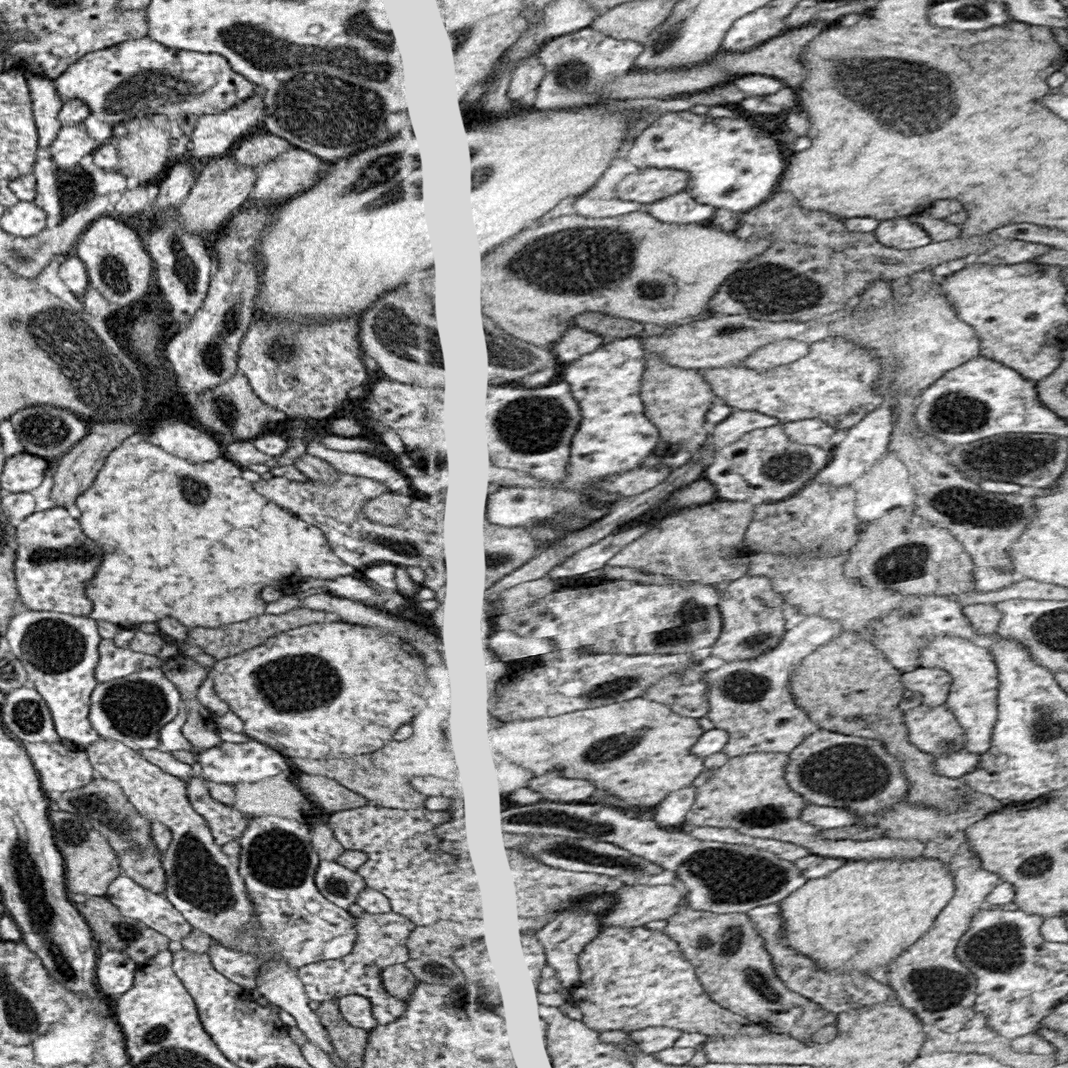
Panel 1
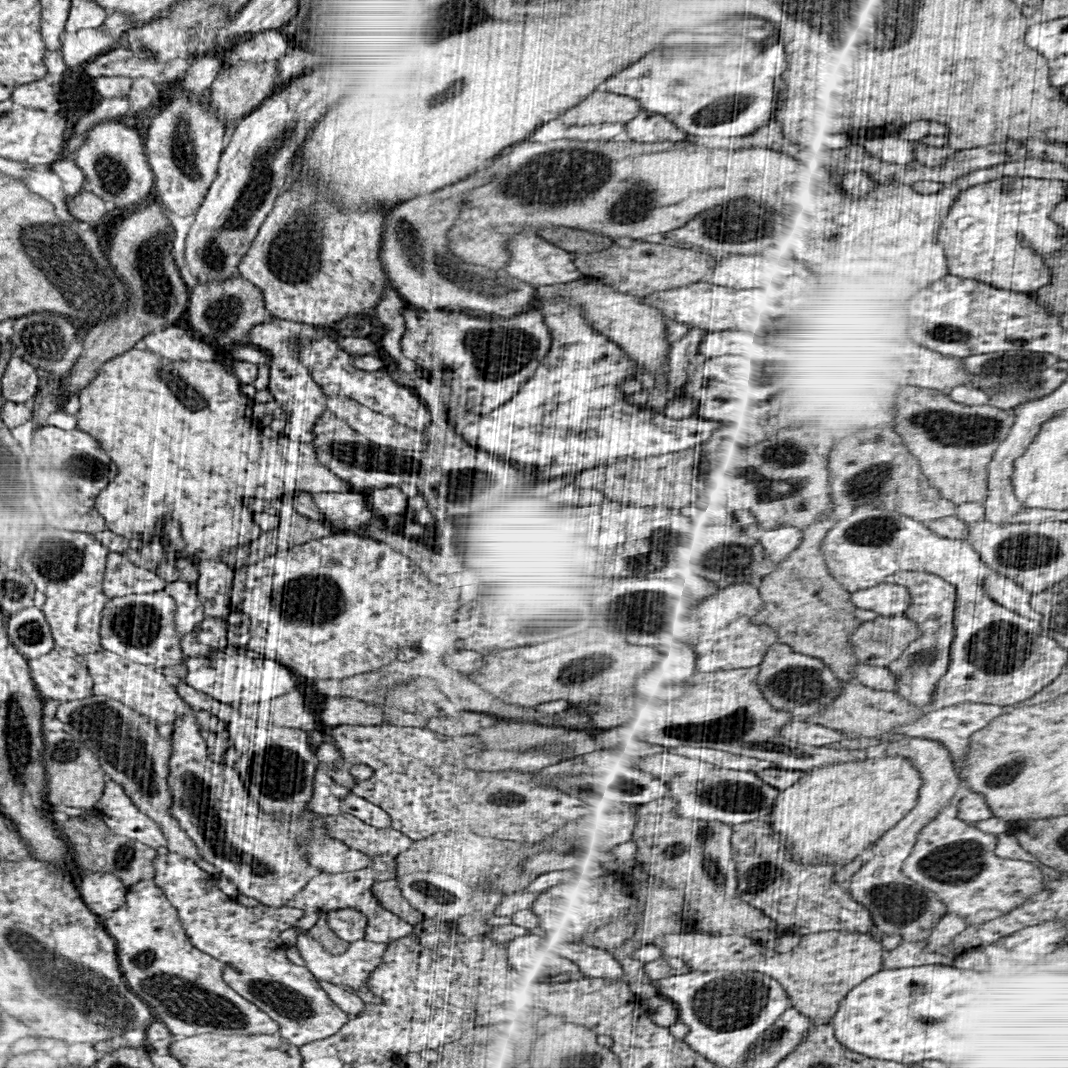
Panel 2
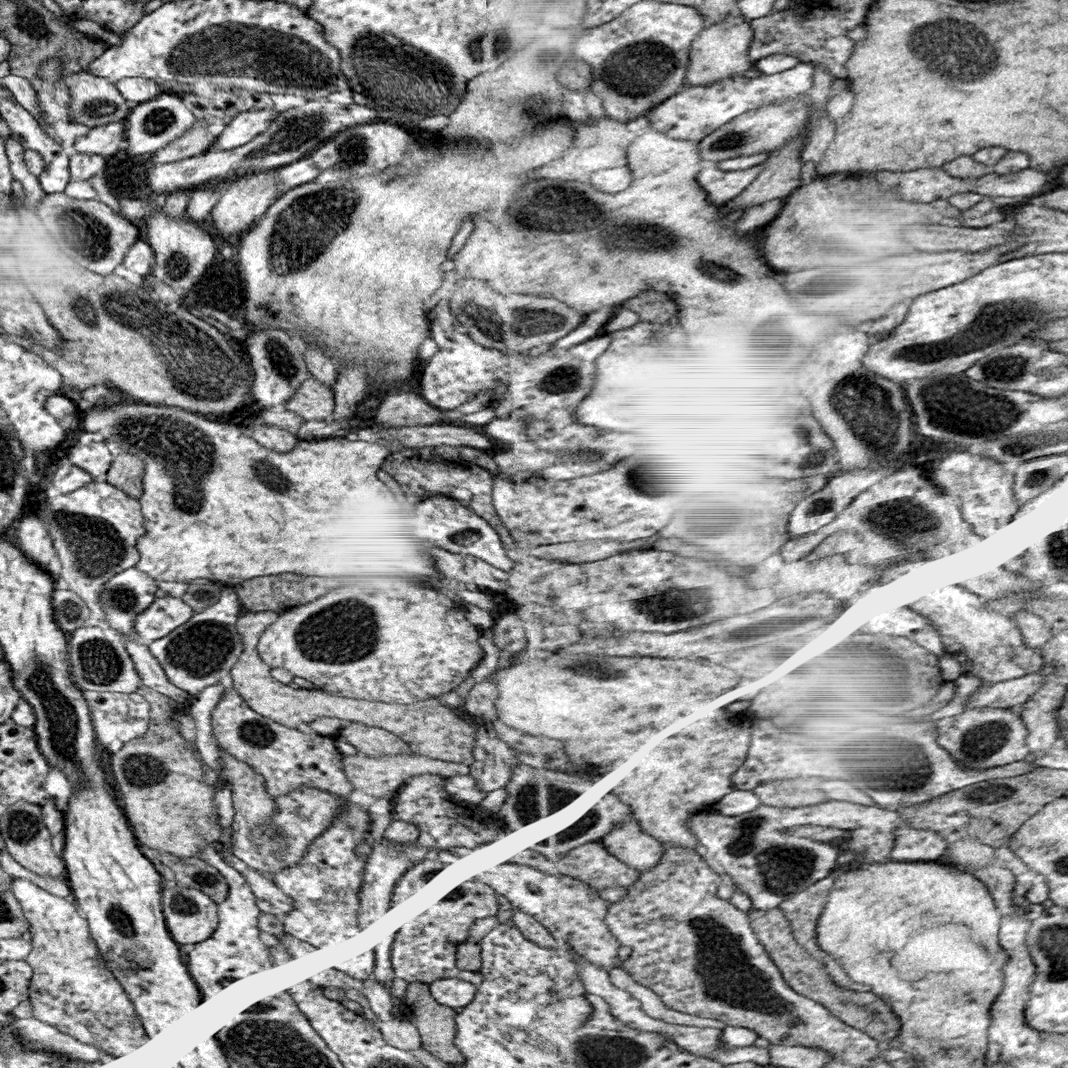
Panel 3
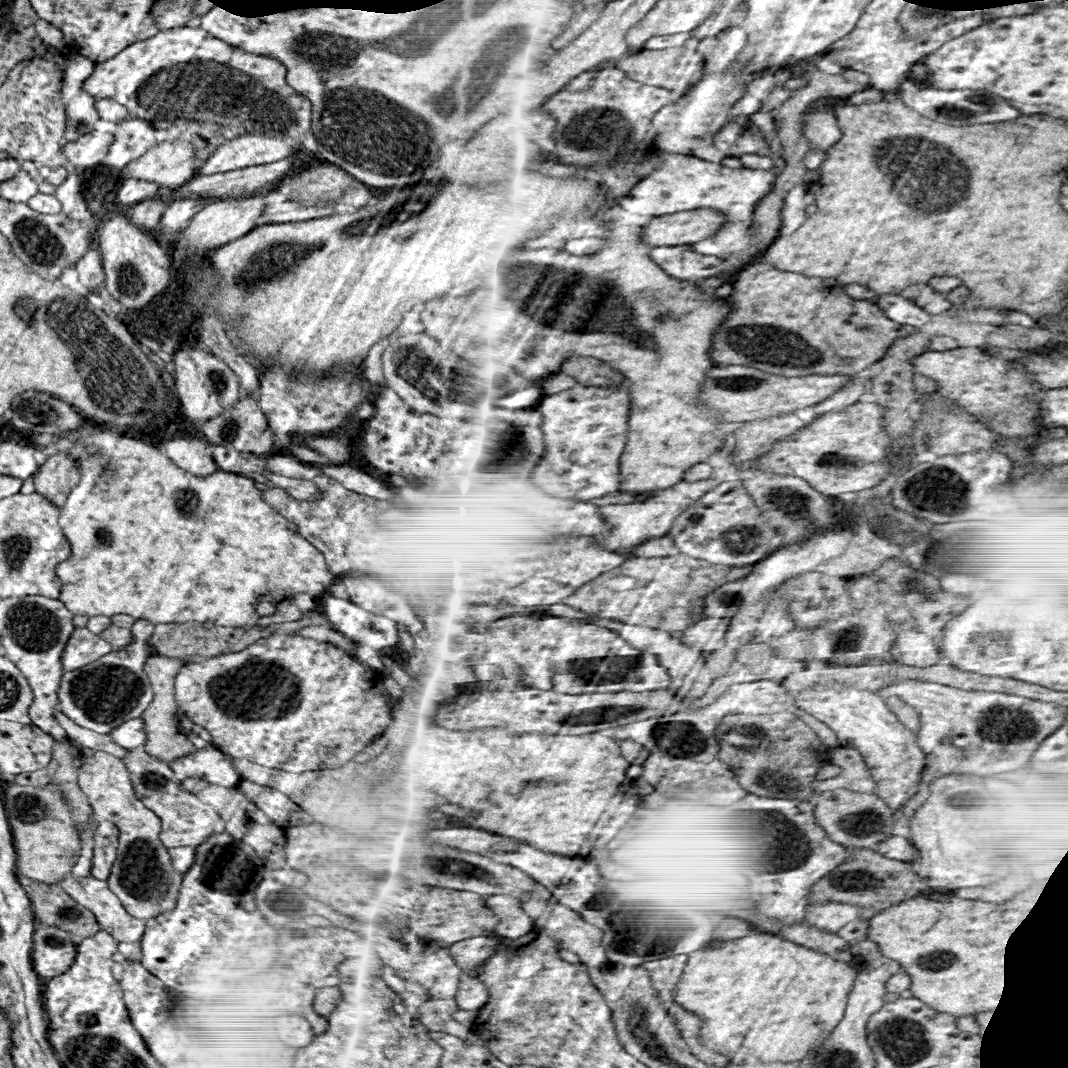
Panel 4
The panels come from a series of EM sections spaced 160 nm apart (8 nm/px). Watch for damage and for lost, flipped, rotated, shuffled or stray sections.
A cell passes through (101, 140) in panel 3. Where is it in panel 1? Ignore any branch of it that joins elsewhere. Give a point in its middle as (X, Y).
(72, 144)

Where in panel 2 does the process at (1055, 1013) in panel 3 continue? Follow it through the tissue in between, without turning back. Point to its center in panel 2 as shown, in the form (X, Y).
(962, 866)

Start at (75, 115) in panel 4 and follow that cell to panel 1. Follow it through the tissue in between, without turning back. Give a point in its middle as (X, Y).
(46, 102)

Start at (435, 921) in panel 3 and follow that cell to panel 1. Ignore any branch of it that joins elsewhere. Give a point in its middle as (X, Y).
(381, 940)

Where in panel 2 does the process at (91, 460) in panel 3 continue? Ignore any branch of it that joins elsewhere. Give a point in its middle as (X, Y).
(21, 381)

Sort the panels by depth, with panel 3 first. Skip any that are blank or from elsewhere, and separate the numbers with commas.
3, 4, 1, 2

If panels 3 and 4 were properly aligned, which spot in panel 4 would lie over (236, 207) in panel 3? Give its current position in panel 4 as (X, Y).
(188, 244)

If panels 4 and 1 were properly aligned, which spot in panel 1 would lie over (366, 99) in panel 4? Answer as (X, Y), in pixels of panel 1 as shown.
(308, 82)

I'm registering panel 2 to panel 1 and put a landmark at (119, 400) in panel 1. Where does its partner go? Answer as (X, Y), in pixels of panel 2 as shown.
(112, 317)

